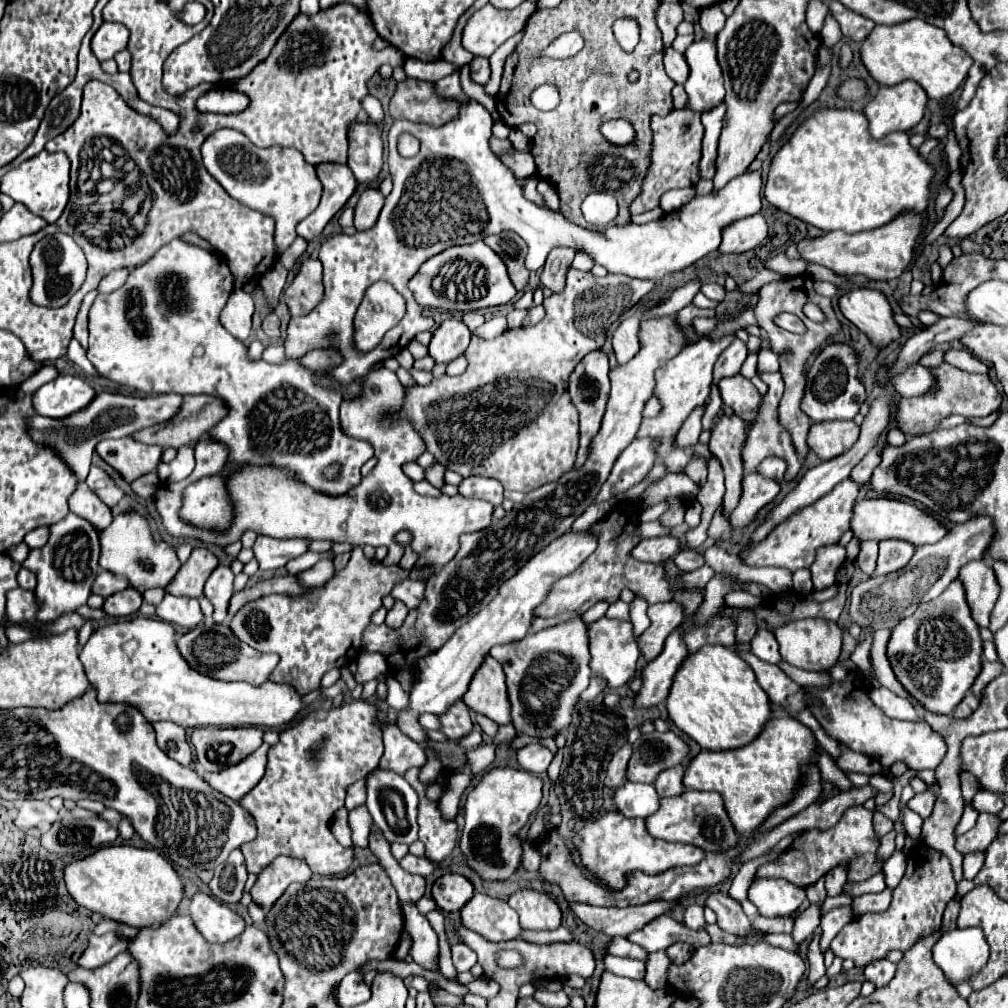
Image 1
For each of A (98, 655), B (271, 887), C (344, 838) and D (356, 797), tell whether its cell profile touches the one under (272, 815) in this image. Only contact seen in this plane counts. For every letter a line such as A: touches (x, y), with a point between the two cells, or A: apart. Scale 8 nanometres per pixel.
A: touches (288, 723)
B: touches (288, 856)
C: touches (333, 834)
D: touches (350, 786)

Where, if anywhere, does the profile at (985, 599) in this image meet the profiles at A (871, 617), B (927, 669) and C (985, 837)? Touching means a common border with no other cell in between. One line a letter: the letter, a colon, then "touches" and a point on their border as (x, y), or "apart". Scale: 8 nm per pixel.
A: touches (965, 564)
B: touches (966, 602)
C: apart

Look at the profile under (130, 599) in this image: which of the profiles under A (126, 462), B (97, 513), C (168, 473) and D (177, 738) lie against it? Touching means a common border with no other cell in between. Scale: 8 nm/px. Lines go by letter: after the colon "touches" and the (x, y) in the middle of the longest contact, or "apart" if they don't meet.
A: apart
B: apart
C: apart
D: apart

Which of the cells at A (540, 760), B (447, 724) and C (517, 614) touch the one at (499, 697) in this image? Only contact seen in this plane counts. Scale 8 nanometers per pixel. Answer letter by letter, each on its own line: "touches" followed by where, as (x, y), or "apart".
A: apart
B: touches (465, 704)
C: touches (473, 676)

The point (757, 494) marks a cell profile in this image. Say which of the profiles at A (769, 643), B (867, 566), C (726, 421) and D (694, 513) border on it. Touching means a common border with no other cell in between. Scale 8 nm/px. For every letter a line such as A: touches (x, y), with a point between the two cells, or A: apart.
A: apart
B: apart
C: touches (739, 498)
D: apart

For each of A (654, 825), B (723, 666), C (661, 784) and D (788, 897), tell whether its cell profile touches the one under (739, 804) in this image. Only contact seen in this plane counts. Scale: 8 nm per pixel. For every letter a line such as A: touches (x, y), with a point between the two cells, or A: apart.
A: touches (722, 806)
B: touches (742, 745)
C: touches (682, 778)
D: apart

